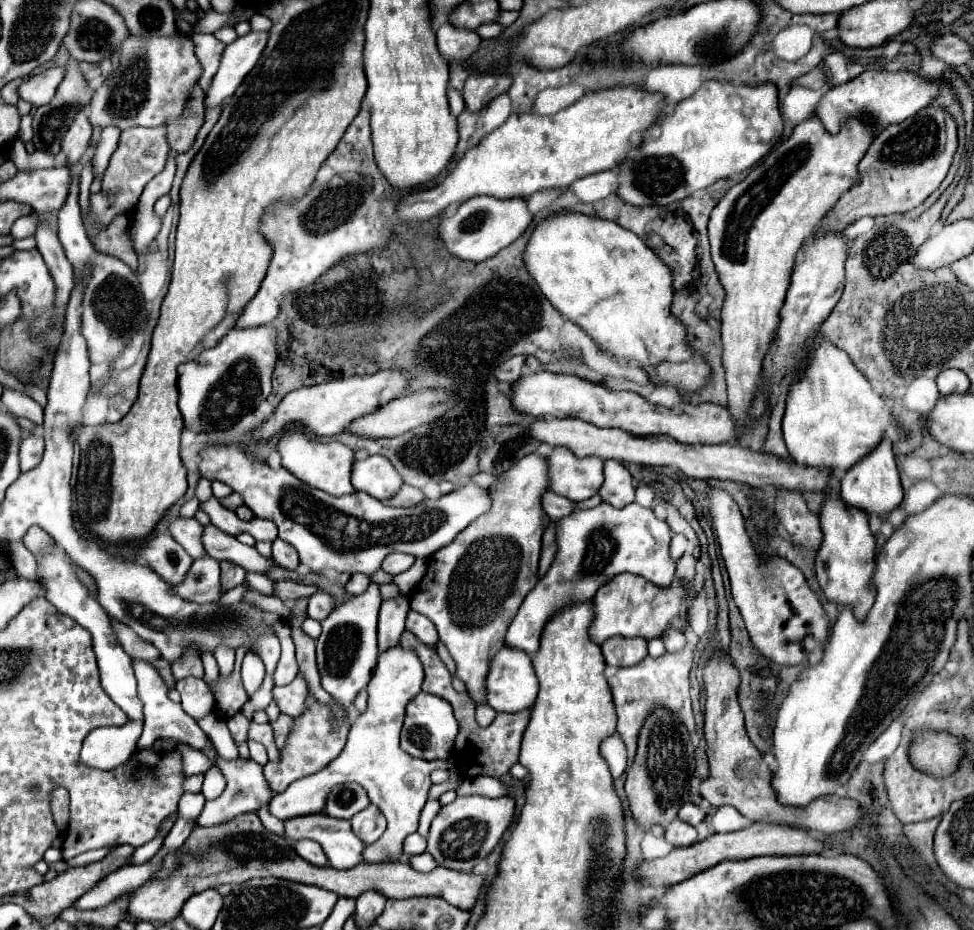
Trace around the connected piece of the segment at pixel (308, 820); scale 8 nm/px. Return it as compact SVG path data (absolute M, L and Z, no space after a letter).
M321 813L307 817L293 817L285 821L285 837L291 841L315 839L329 857L329 865L335 869L351 869L363 859L363 841L351 831L351 823L345 819L327 817Z

